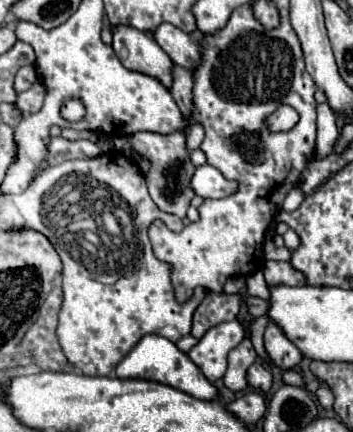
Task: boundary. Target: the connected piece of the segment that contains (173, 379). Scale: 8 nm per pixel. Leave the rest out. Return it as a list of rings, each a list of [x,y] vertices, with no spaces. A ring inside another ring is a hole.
[[[145,335],[131,351],[129,355],[117,365],[115,375],[119,379],[147,379],[147,381],[157,381],[165,383],[169,387],[175,387],[179,391],[185,391],[187,395],[193,395],[203,401],[213,401],[217,397],[217,387],[207,381],[207,377],[195,367],[195,363],[175,347],[169,339],[161,335]]]

